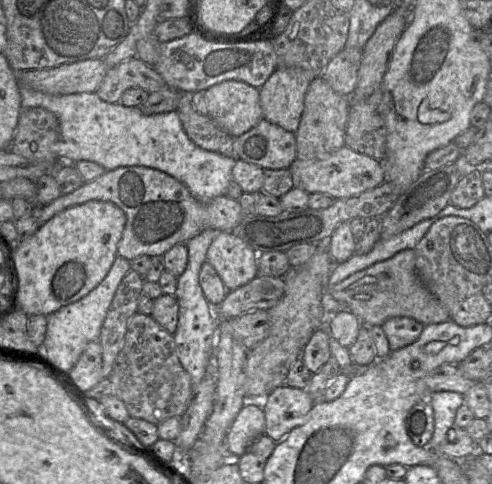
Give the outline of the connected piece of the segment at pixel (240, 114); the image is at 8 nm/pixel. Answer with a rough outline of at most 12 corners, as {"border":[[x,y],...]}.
{"border":[[259,89],[205,92],[208,116],[234,138],[263,118]]}

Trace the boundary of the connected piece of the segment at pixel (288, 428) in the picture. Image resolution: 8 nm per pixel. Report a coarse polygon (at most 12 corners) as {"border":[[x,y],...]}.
{"border":[[284,384],[261,406],[265,434],[280,442],[316,401]]}

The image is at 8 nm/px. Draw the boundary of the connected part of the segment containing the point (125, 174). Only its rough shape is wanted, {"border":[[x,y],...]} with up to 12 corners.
{"border":[[143,166],[106,170],[38,207],[38,229],[92,200],[125,213],[117,252],[163,257],[244,216]]}

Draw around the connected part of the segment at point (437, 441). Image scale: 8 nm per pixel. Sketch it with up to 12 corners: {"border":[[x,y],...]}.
{"border":[[454,391],[429,394],[434,433],[427,444],[441,453],[464,396]]}

